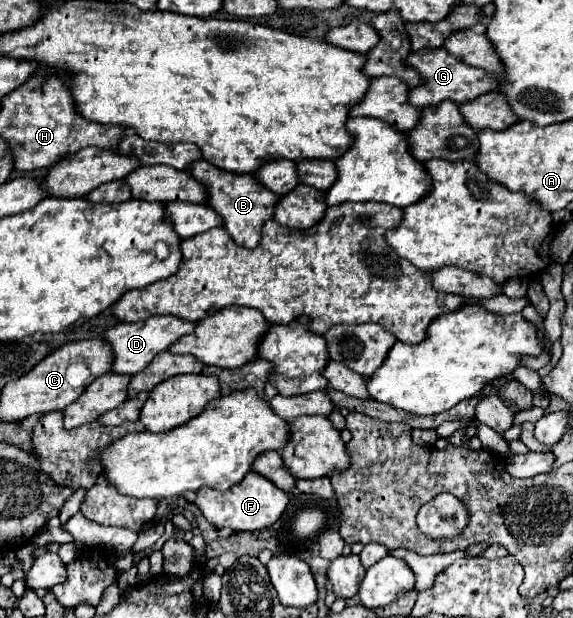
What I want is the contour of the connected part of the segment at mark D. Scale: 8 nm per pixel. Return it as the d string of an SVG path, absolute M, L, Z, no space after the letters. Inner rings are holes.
M151 316L149 320L143 322L133 322L125 324L119 322L103 332L105 342L113 348L113 366L111 370L117 374L137 374L141 372L159 352L167 350L173 342L177 342L181 336L189 334L195 328L193 322L175 318L175 316Z

